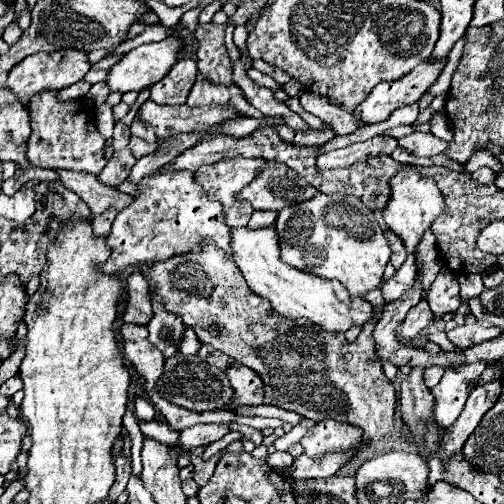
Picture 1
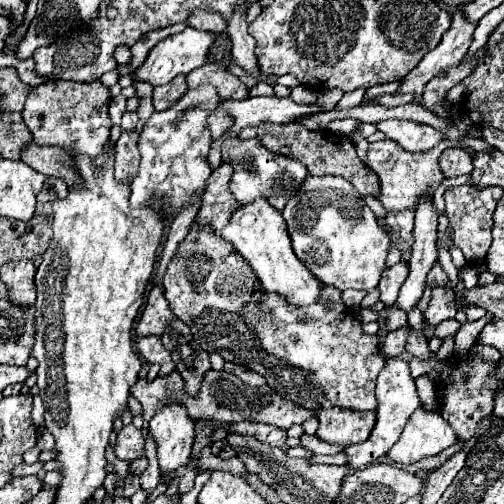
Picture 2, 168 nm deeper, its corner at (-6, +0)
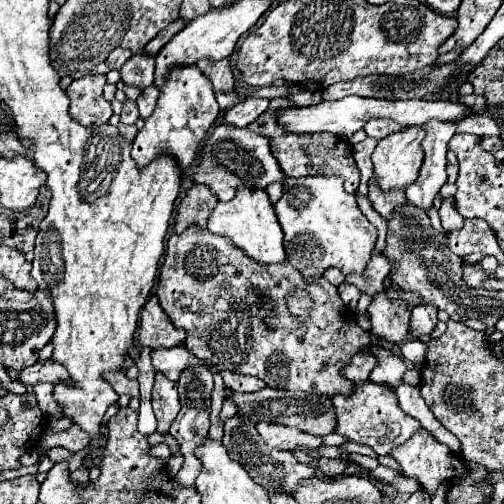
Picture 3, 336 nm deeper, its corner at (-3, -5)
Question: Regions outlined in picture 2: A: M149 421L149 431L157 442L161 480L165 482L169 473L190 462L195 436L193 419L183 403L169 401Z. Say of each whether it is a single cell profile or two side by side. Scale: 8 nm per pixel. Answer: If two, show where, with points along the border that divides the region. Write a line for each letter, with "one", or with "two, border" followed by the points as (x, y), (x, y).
A: one

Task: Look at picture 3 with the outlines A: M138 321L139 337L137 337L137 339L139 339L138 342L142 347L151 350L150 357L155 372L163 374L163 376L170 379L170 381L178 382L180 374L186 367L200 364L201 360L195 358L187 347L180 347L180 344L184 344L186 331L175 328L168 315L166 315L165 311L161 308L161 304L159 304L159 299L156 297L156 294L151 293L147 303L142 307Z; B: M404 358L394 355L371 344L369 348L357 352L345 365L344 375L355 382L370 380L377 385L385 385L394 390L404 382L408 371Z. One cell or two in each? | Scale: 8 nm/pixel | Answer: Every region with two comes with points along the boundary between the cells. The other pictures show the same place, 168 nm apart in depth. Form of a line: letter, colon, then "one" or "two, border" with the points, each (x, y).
A: two, border (179, 346), (158, 347), (151, 350)
B: two, border (363, 350), (369, 349), (377, 359), (377, 364), (369, 374), (370, 379)

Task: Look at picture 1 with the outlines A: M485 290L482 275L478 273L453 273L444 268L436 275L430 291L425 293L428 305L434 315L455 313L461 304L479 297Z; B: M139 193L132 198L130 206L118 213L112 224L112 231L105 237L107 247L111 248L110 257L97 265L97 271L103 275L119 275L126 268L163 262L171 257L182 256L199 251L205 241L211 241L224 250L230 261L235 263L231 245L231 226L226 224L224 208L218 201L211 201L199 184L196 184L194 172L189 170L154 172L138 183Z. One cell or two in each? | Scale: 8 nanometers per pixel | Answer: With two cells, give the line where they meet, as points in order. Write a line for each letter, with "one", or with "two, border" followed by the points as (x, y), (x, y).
A: two, border (459, 274), (457, 282), (459, 284), (461, 303)
B: one

